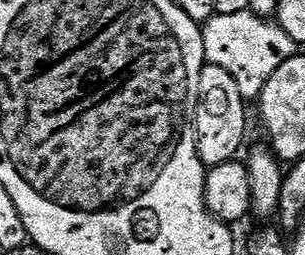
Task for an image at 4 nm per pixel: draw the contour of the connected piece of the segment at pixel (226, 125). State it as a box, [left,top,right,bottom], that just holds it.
[197,63,247,167]

